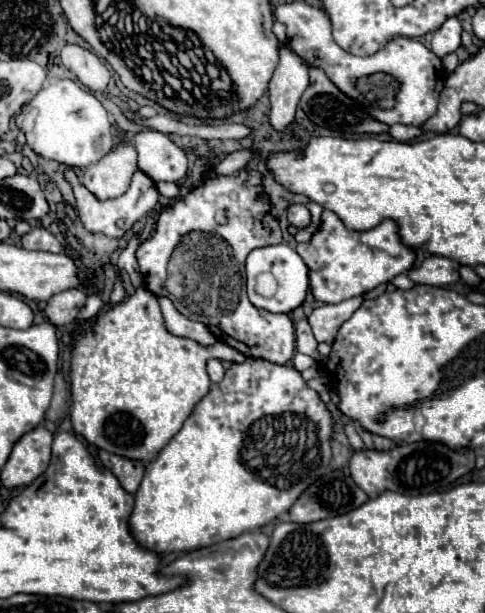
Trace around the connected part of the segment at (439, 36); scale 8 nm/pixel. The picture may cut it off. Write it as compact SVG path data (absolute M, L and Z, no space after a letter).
M457 16L447 18L439 30L433 32L433 40L431 40L431 50L443 58L445 54L451 54L453 50L457 50L461 46L461 22Z

